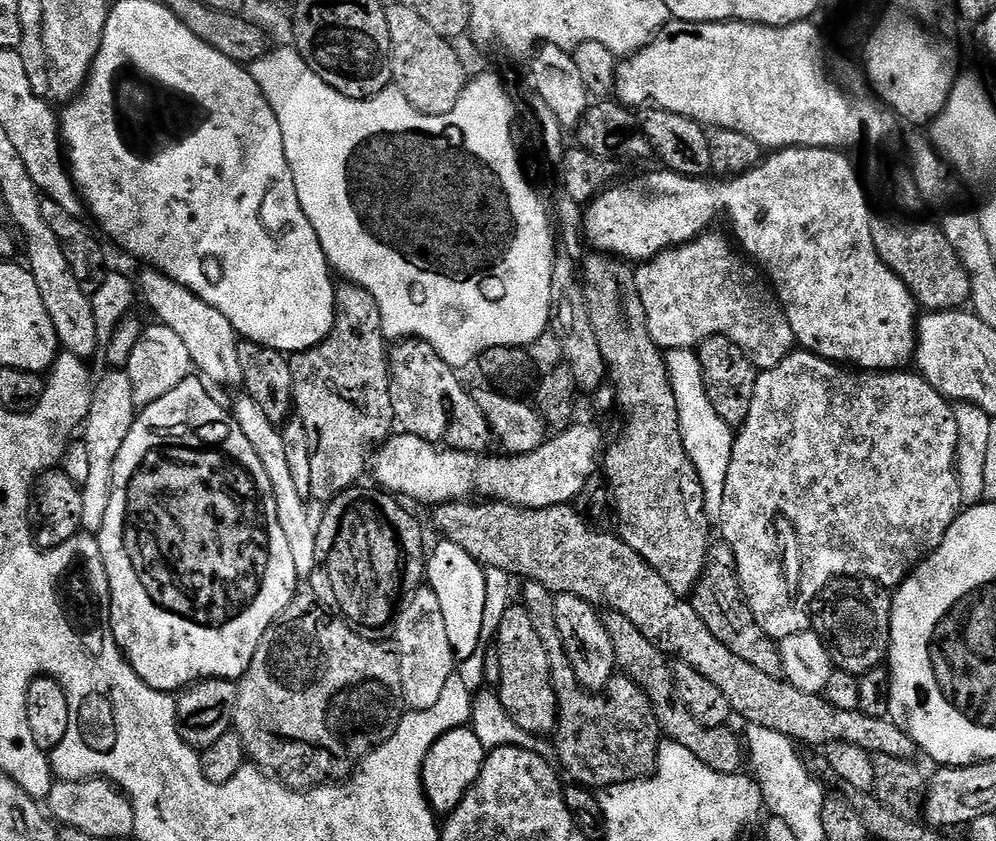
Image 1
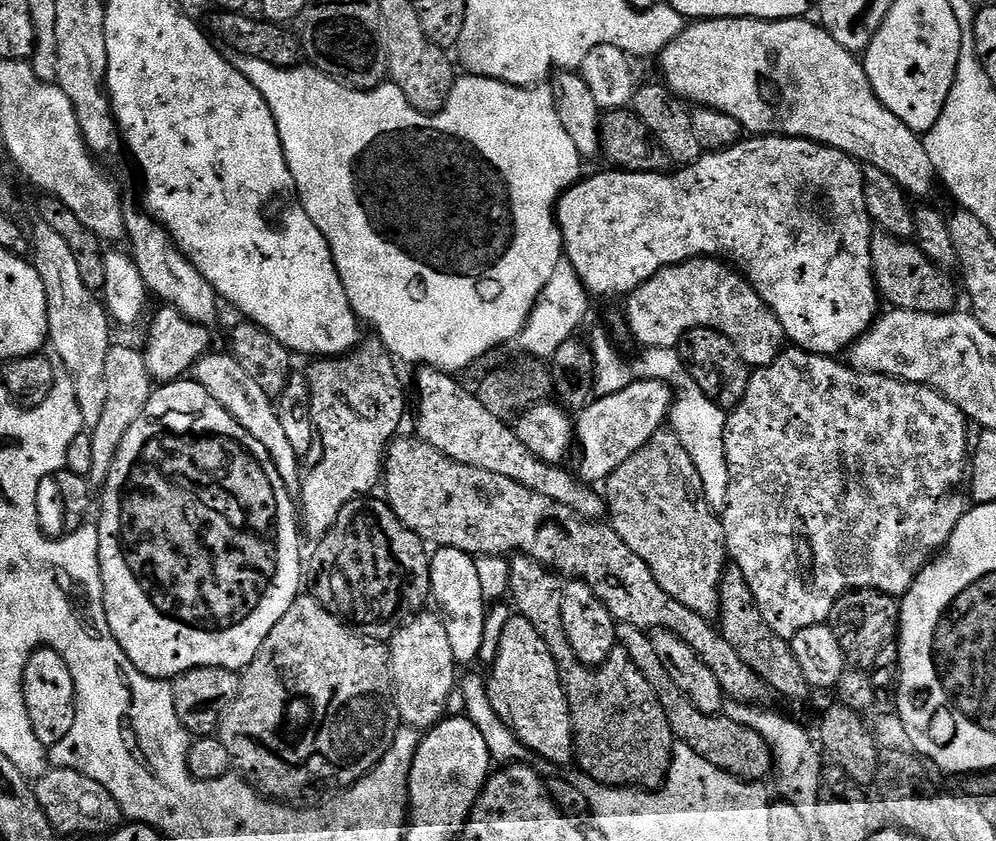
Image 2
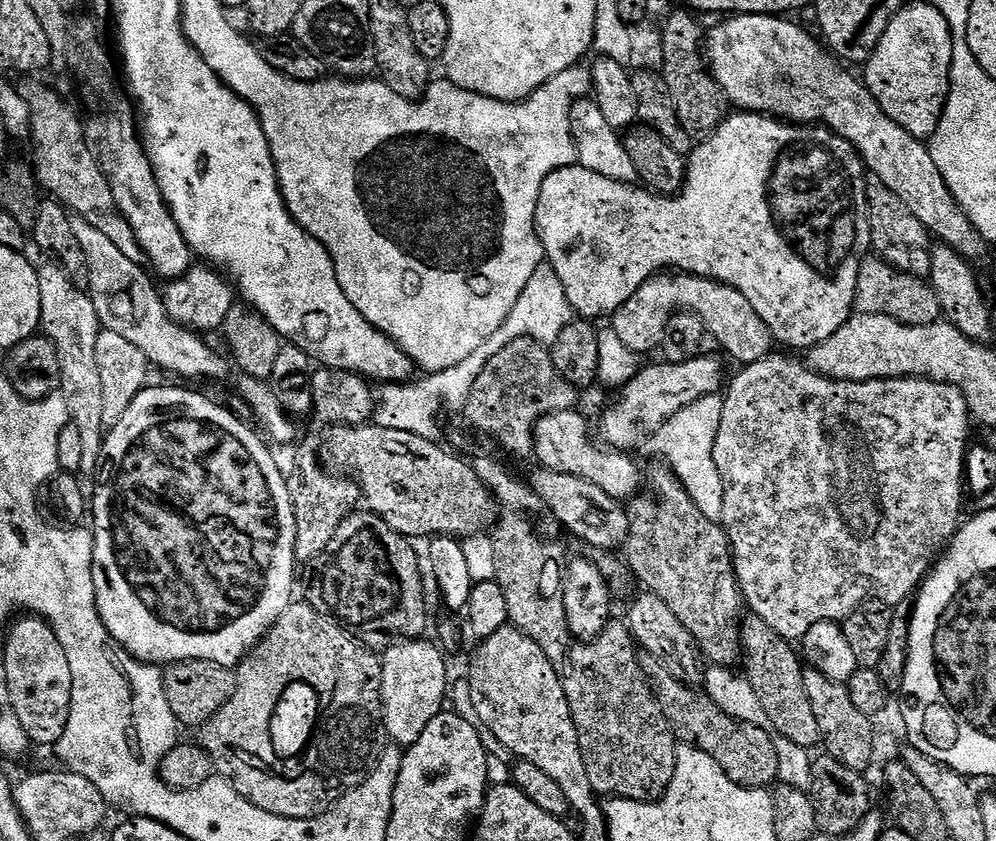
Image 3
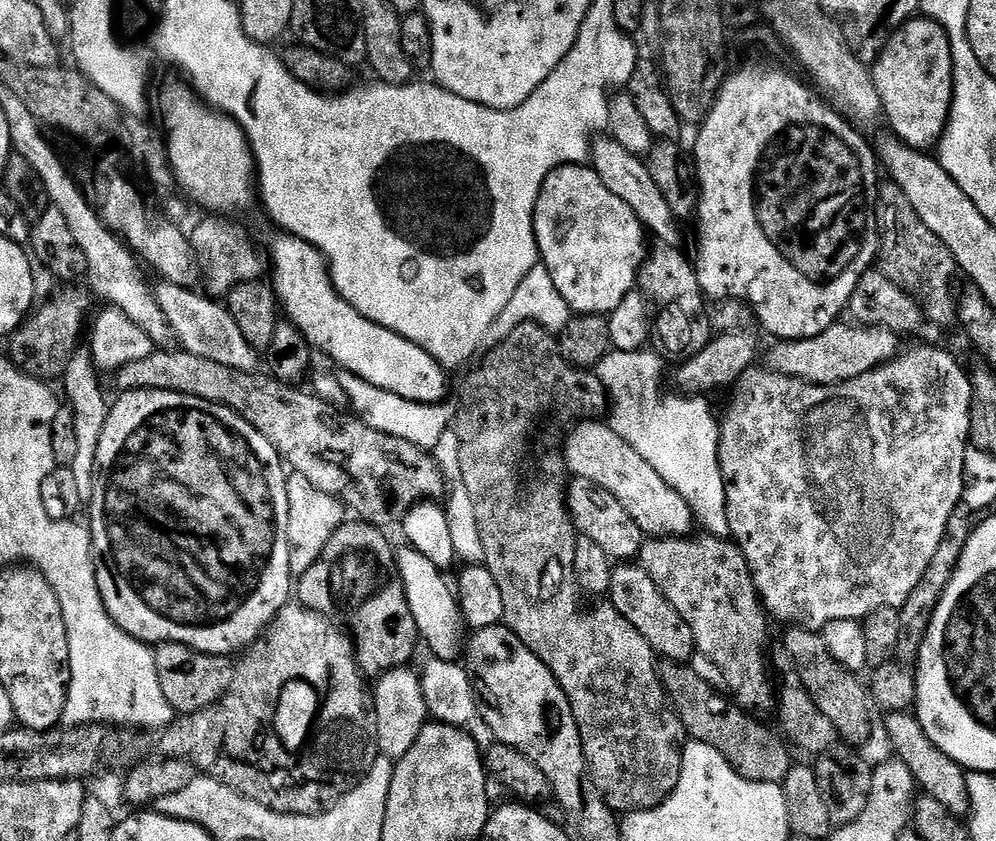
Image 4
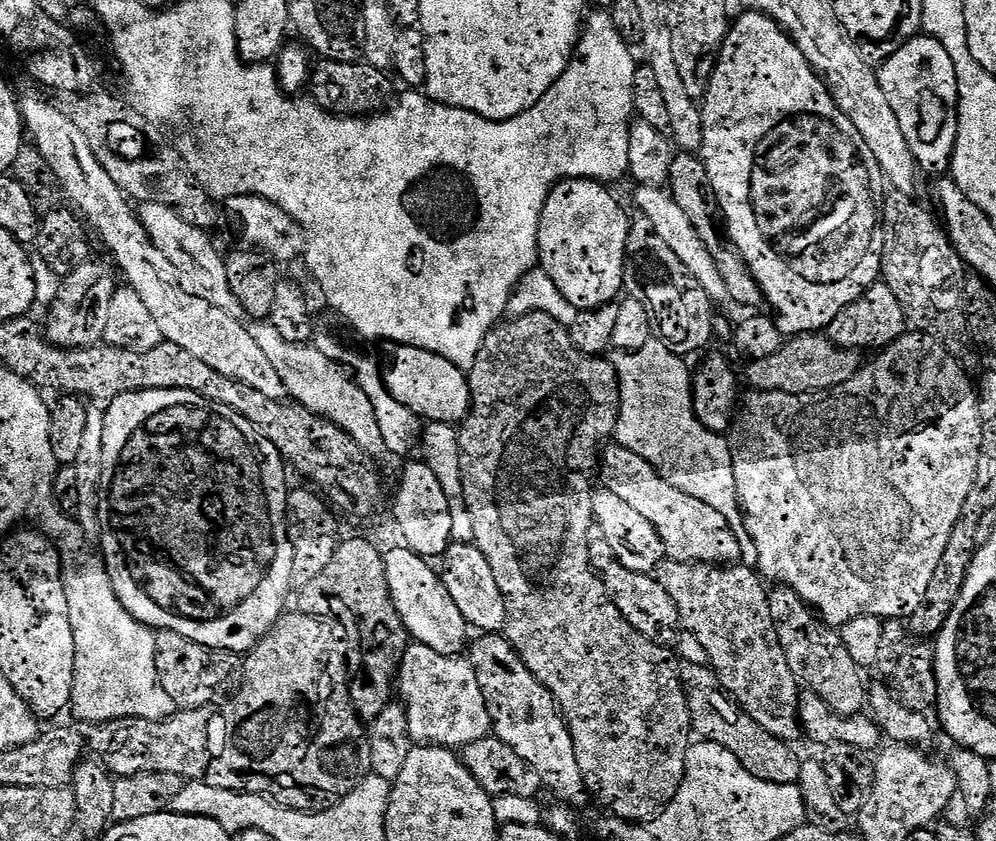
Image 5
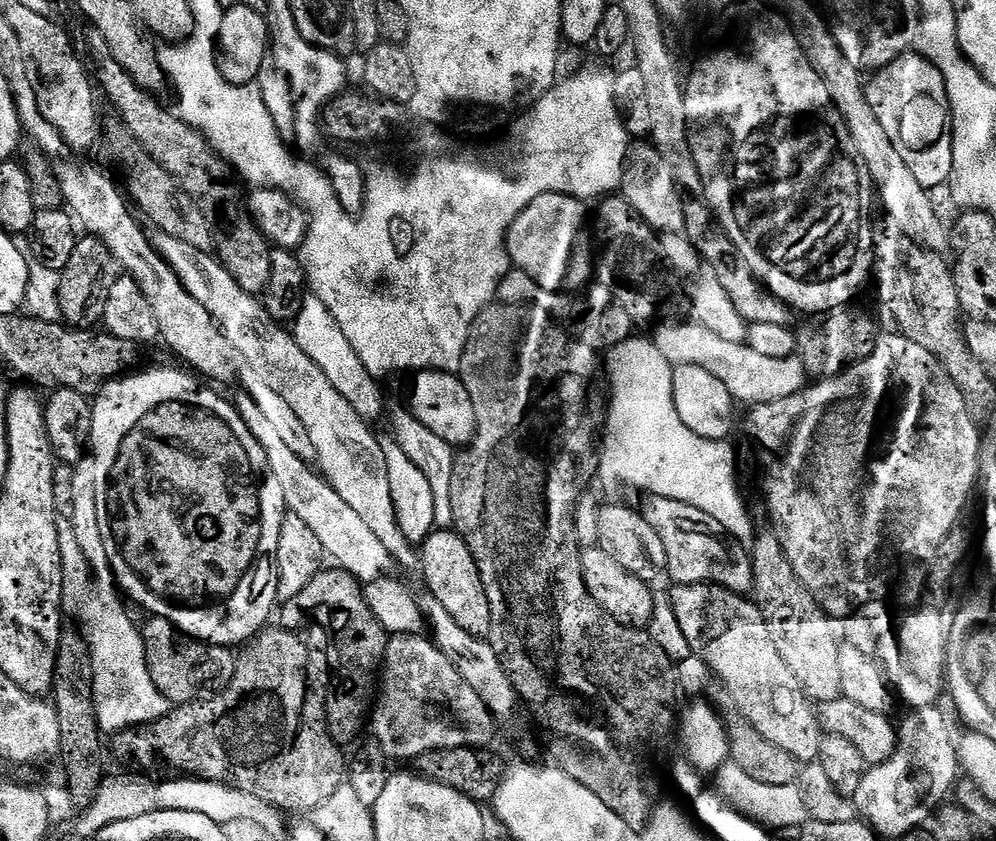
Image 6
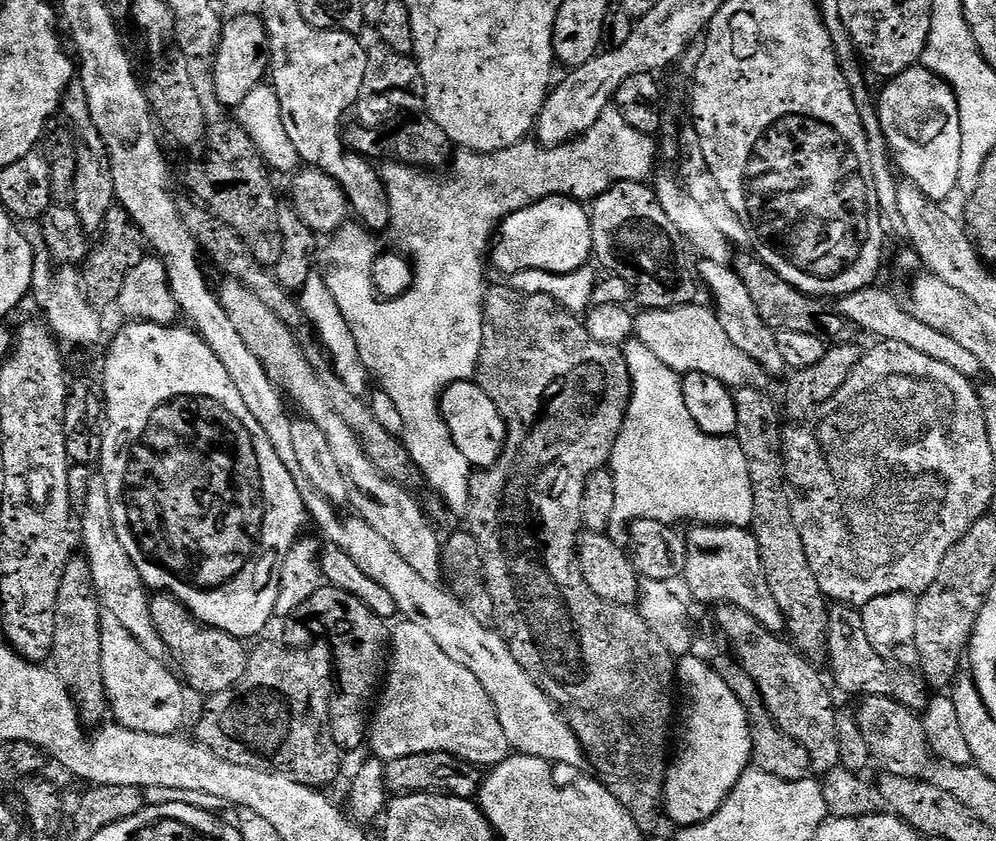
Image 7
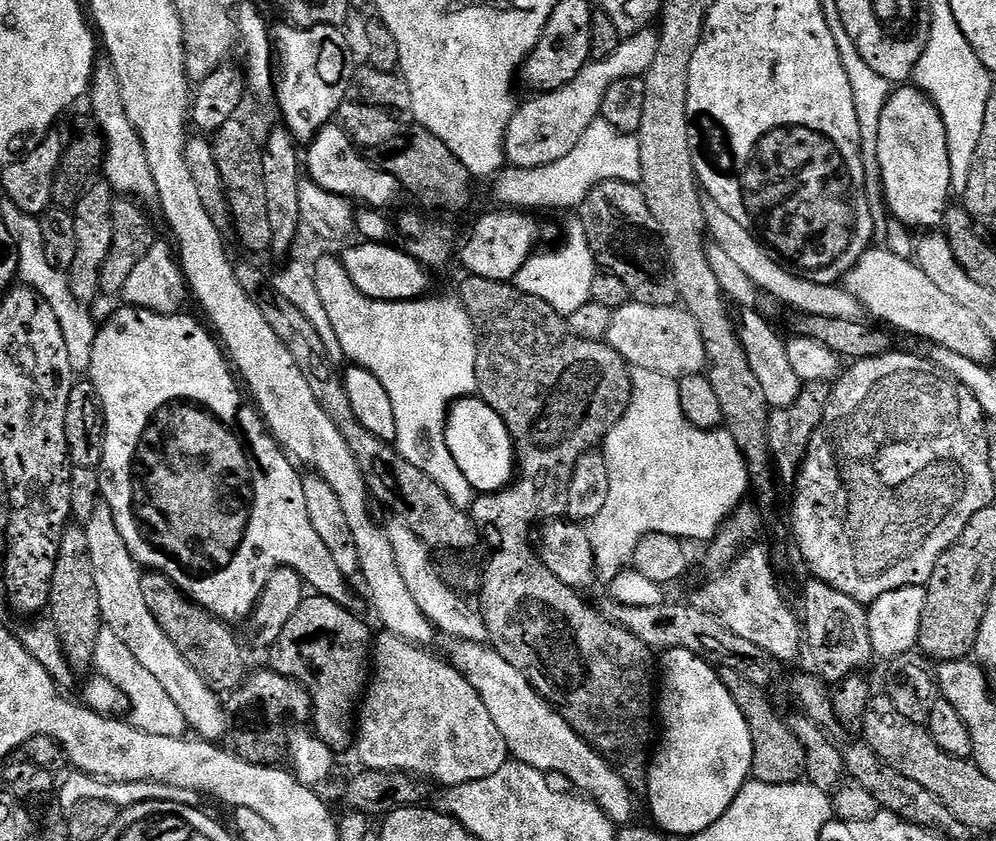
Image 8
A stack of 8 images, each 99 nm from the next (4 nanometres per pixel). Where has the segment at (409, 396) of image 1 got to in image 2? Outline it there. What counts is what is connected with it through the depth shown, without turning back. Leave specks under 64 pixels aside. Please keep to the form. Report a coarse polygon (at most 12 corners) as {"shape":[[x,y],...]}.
{"shape":[[421,367],[415,435],[600,522],[603,495],[538,459],[455,375]]}

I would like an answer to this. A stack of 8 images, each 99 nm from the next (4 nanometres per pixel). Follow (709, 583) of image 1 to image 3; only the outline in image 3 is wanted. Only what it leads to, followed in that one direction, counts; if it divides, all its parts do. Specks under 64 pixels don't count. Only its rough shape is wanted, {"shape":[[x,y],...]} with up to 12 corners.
{"shape":[[743,617],[743,675],[771,731],[821,743],[801,653],[762,618]]}

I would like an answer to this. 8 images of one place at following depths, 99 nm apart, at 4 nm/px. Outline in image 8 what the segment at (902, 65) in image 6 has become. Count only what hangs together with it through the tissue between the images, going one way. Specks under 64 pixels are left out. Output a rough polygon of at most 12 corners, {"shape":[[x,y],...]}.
{"shape":[[887,97],[877,161],[891,219],[936,230],[954,165],[934,101]]}

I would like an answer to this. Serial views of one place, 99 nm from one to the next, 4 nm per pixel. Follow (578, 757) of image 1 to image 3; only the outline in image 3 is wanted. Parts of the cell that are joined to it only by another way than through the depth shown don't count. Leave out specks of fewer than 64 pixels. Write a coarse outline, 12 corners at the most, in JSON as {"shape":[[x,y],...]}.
{"shape":[[474,464],[511,627],[550,658],[597,796],[668,792],[675,732],[627,623],[568,630],[531,487]]}

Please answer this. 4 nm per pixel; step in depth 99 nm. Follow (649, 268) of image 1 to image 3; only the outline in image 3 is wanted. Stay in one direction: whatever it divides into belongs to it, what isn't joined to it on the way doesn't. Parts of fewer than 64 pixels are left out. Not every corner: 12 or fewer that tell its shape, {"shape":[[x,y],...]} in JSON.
{"shape":[[687,274],[653,276],[611,317],[622,346],[663,345],[676,313],[706,322],[747,366],[773,351],[738,290]]}

